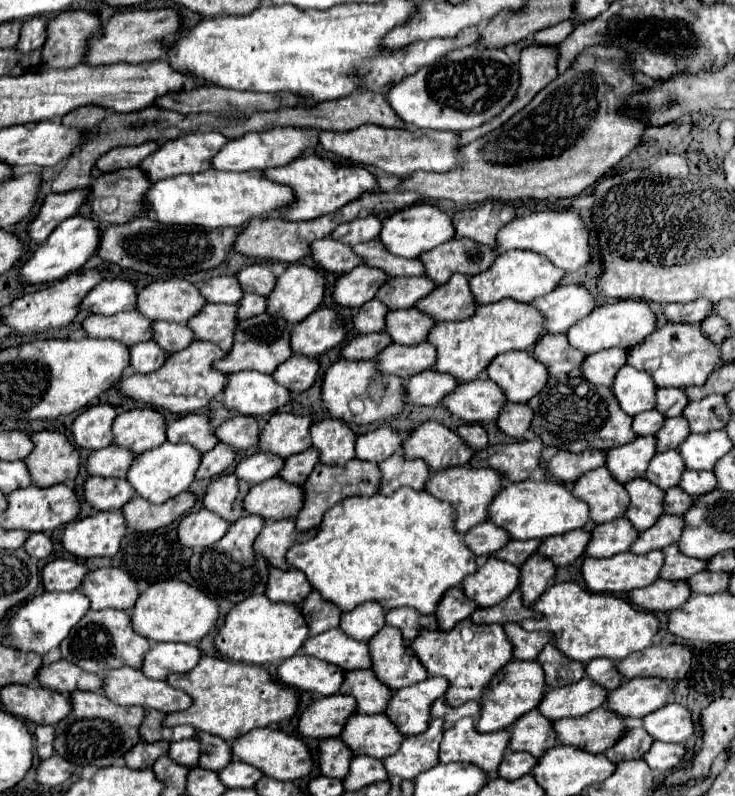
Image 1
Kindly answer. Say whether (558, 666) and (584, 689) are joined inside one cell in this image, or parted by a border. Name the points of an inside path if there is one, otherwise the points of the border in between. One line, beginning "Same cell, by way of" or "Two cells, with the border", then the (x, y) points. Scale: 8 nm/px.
Two cells, with the border (546, 689), (570, 686), (571, 684), (575, 684), (575, 682), (579, 682), (581, 678), (586, 677)

